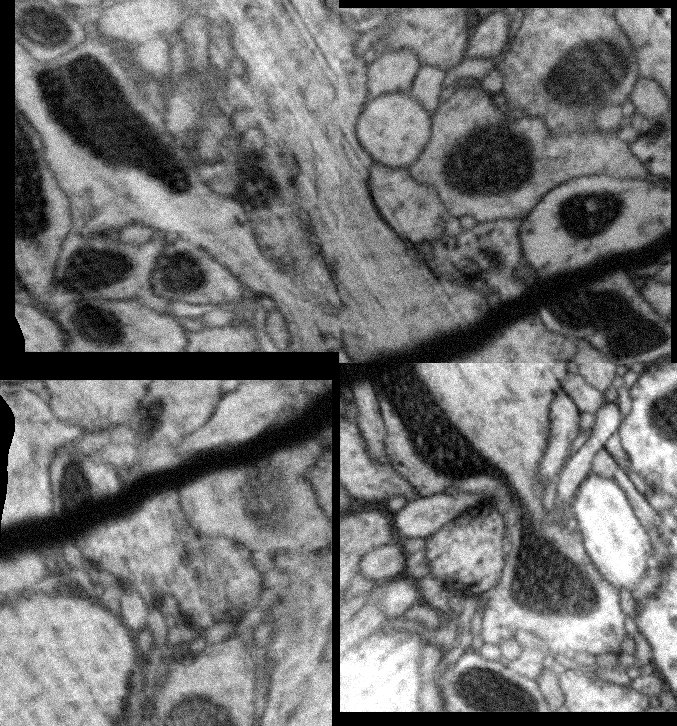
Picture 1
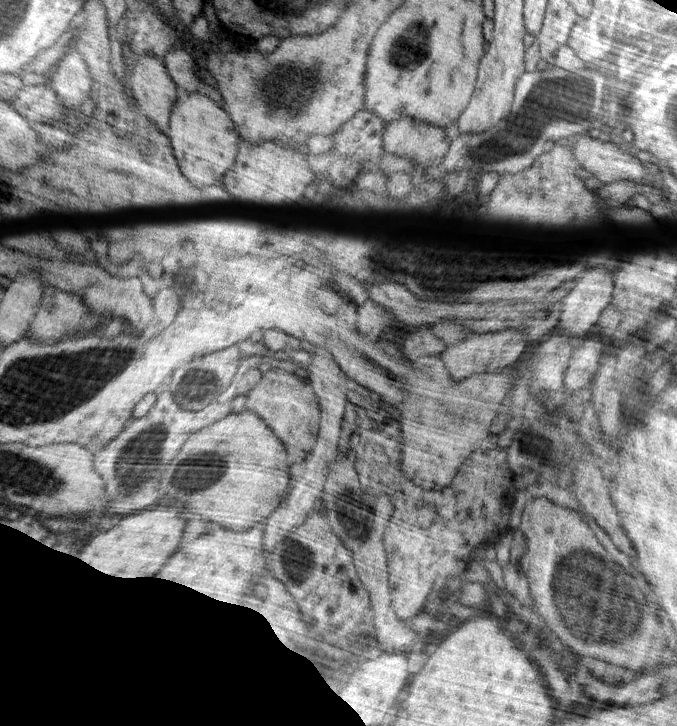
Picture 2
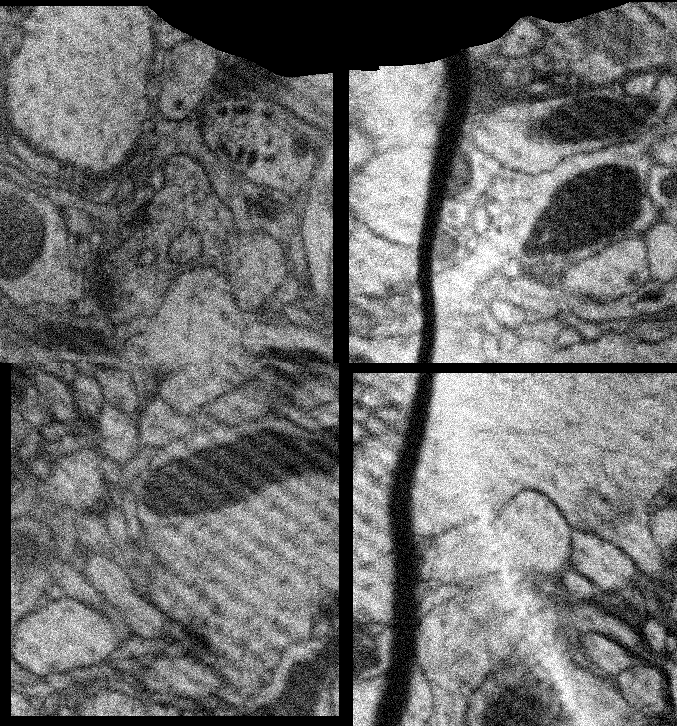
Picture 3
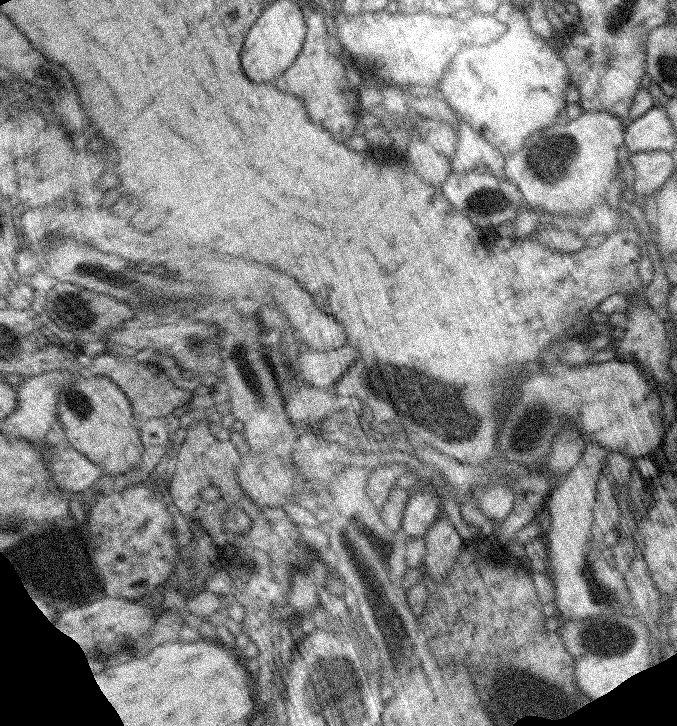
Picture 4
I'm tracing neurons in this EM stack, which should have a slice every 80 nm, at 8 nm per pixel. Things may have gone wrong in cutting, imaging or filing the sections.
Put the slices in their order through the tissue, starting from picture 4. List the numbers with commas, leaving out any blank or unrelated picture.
4, 3, 2, 1

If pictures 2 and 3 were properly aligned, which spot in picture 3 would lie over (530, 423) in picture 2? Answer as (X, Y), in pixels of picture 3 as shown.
(98, 357)

